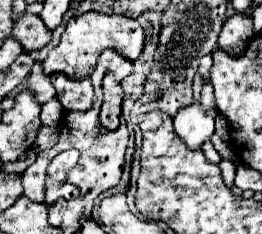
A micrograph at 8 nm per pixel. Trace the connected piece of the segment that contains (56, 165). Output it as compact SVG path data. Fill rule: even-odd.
M69 149L69 151L63 151L59 153L47 167L47 181L45 181L45 205L53 205L59 197L65 197L65 199L75 199L79 189L69 183L67 179L67 173L77 165L77 159L79 159L79 153L75 149Z

